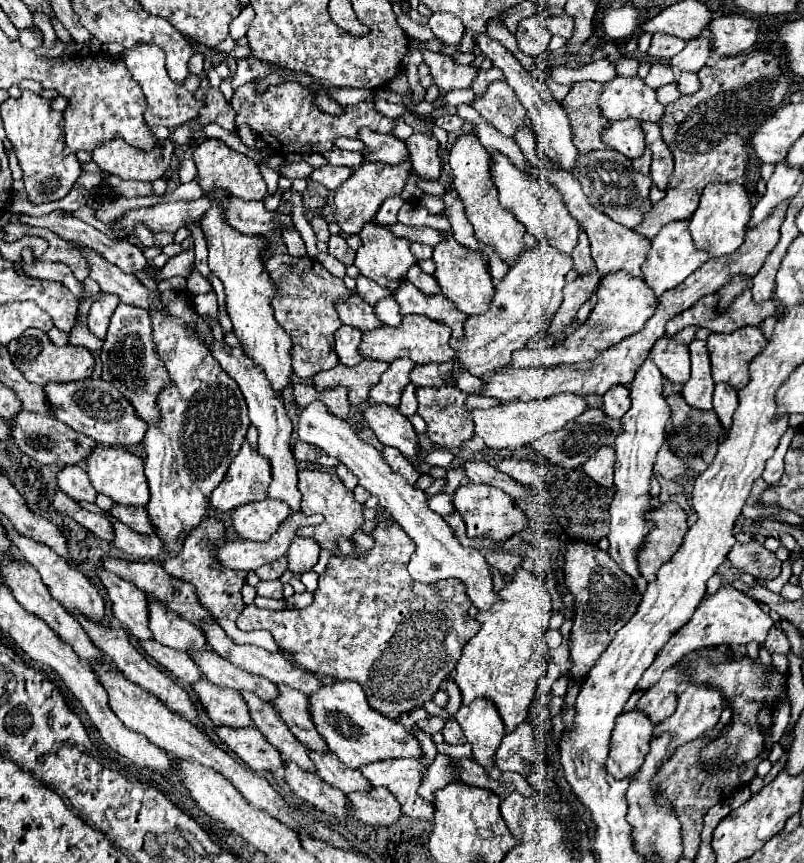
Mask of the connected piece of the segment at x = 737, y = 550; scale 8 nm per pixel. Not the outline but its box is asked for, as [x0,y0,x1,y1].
[727,543,781,579]

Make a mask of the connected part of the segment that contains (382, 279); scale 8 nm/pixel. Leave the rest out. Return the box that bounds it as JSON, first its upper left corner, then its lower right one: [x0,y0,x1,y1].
[355,221,417,291]

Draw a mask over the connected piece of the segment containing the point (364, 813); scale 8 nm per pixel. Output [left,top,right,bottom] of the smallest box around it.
[347,787,401,825]

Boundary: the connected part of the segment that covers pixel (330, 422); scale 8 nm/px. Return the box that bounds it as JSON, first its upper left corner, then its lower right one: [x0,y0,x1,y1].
[297,401,497,611]

